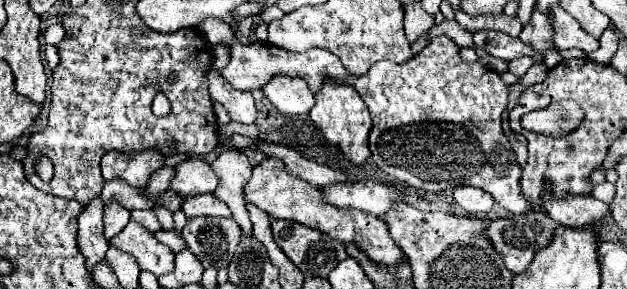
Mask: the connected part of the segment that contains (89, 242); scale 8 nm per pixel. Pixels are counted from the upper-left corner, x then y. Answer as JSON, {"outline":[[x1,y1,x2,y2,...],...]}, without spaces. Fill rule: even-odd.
{"outline":[[96,197,92,199,92,203,86,205,86,209,78,217,78,245,80,245,80,251,86,255,88,271,92,271,94,265,104,259,110,247,104,237,102,209,104,209,104,203,100,197]]}

